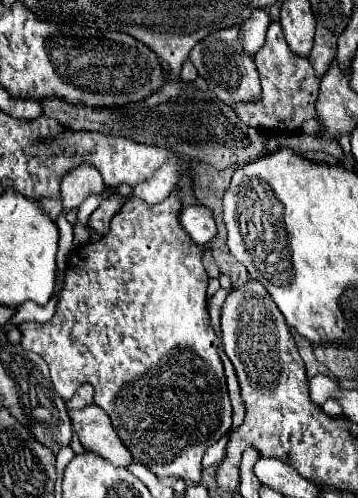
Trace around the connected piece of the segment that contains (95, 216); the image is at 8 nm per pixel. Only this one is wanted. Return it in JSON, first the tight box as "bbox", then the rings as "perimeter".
{"bbox":[88,200,120,236],"perimeter":[[[104,200],[88,218],[88,226],[90,230],[94,230],[96,234],[104,236],[108,230],[110,230],[110,218],[112,214],[116,214],[120,210],[120,200]]]}

